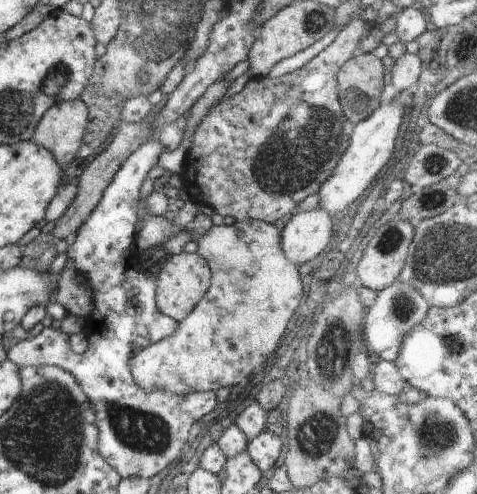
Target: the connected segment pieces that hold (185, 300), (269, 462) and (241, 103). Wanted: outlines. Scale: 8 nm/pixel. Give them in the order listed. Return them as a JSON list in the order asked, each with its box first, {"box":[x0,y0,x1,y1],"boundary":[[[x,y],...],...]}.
[{"box":[155,251,211,321],"boundary":[[[182,251],[177,255],[169,255],[162,264],[156,279],[155,303],[162,314],[176,321],[184,320],[198,301],[206,294],[211,285],[211,270],[205,258],[197,252]]]},{"box":[246,430,284,472],"boundary":[[[264,430],[256,438],[248,441],[246,451],[261,472],[266,472],[280,458],[282,446],[284,444],[279,436]]]},{"box":[180,17,371,225],"boundary":[[[360,17],[352,18],[349,23],[345,24],[344,29],[342,28],[338,32],[337,37],[329,46],[324,48],[317,56],[312,58],[307,64],[304,64],[301,68],[274,78],[262,76],[250,79],[238,94],[226,98],[226,100],[222,99],[216,103],[206,116],[204,116],[202,122],[200,122],[198,128],[194,131],[194,134],[192,134],[192,146],[190,146],[188,154],[186,154],[185,166],[183,167],[183,172],[180,174],[183,184],[183,195],[196,201],[199,205],[210,206],[210,208],[220,214],[220,216],[232,216],[236,218],[237,221],[258,219],[259,221],[264,221],[273,225],[277,220],[295,212],[299,203],[305,198],[308,198],[310,194],[318,193],[322,184],[328,180],[328,177],[334,172],[336,164],[338,164],[338,161],[346,152],[355,126],[355,124],[352,124],[346,118],[343,106],[340,104],[338,98],[338,70],[340,70],[340,67],[351,57],[354,57],[358,53],[360,40],[369,35],[370,25],[371,24],[361,20]]]}]

